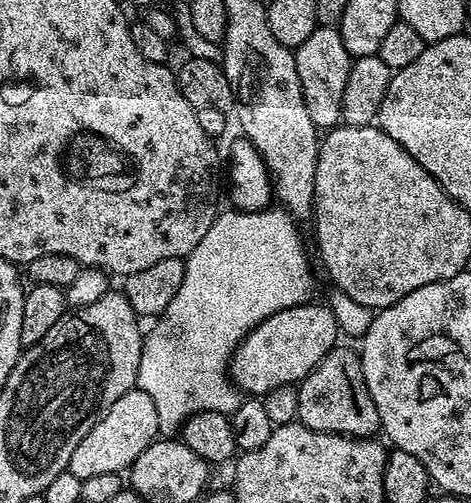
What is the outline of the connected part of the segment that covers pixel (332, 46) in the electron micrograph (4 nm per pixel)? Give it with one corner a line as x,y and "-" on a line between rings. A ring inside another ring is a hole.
316,27
312,34
308,34
308,38
304,38
300,47
293,49
293,54
304,102
308,106
308,118
312,118
319,130
339,127
344,86
348,86
348,74
352,63
350,51
344,46
341,31
338,28

